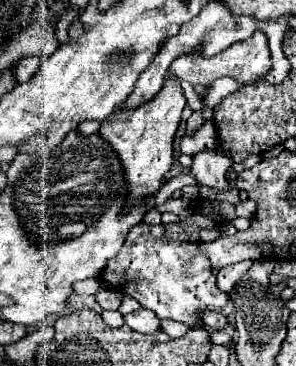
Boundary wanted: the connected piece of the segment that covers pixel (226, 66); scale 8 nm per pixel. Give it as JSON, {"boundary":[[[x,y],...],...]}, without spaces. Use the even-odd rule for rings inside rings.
{"boundary":[[[255,30],[251,38],[243,40],[243,42],[235,42],[233,46],[229,46],[227,50],[211,56],[211,58],[203,58],[199,52],[191,52],[191,54],[185,54],[185,56],[179,56],[171,66],[169,66],[169,74],[175,76],[177,80],[189,80],[195,90],[199,94],[205,92],[205,88],[217,80],[217,78],[223,78],[223,76],[229,76],[229,78],[235,78],[239,82],[245,82],[245,84],[255,84],[259,78],[263,78],[267,72],[271,70],[271,52],[269,52],[269,44],[267,44],[267,38],[261,30]]]}

